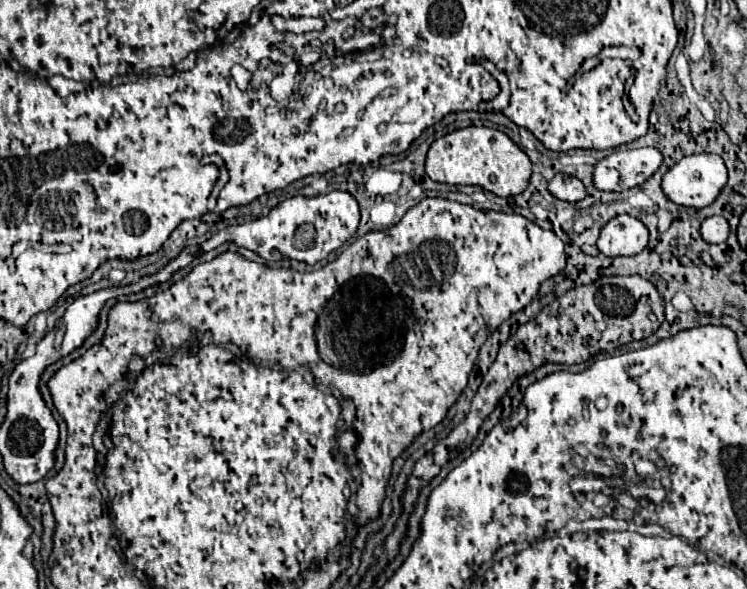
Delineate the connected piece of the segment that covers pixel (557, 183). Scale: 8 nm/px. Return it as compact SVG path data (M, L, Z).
M557 173L551 181L549 181L549 193L561 201L569 201L569 203L577 203L581 199L585 199L585 187L577 177L571 175L563 175Z

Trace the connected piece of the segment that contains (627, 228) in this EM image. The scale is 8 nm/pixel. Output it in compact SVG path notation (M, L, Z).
M617 215L601 229L597 247L607 257L637 255L647 247L647 227L631 215Z

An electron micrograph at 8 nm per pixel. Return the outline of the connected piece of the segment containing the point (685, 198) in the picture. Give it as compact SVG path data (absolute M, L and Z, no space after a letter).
M697 153L697 155L683 157L679 163L669 167L669 171L665 173L665 195L677 205L701 209L717 199L725 183L727 183L727 167L723 159L713 153Z

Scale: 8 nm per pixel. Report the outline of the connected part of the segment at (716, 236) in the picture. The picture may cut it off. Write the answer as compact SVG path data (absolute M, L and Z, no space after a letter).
M707 217L701 225L701 235L707 243L723 243L729 237L729 223L725 217Z

